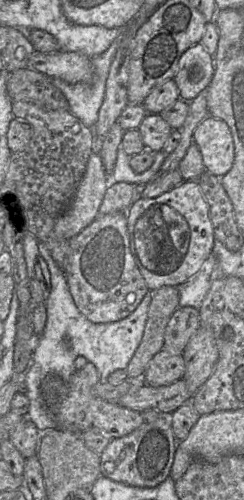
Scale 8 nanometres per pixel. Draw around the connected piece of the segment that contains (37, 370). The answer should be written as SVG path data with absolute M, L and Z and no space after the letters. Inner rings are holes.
M38 241L39 253L46 261L51 276L51 293L47 301L47 321L42 335L38 339L31 361L31 366L24 375L27 384L26 395L30 401L27 418L42 433L57 427L56 421L44 405L41 386L43 381L54 376L67 381L76 371L75 359L83 356L97 368L101 382L107 382L108 376L116 370L126 369L137 350L146 326L152 291L148 291L137 308L126 318L111 323L93 323L77 308L69 290L66 275L61 270L44 243ZM69 336L71 348L66 348L63 337Z

